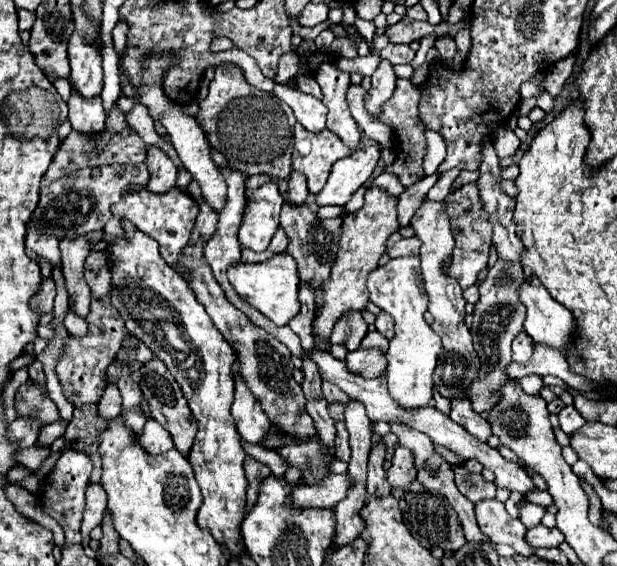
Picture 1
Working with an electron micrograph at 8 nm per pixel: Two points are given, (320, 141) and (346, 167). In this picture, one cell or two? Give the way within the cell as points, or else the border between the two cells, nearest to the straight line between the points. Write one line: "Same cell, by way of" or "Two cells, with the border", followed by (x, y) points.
Two cells, with the border (315, 195), (327, 183), (331, 166), (337, 160), (350, 156), (352, 151)

